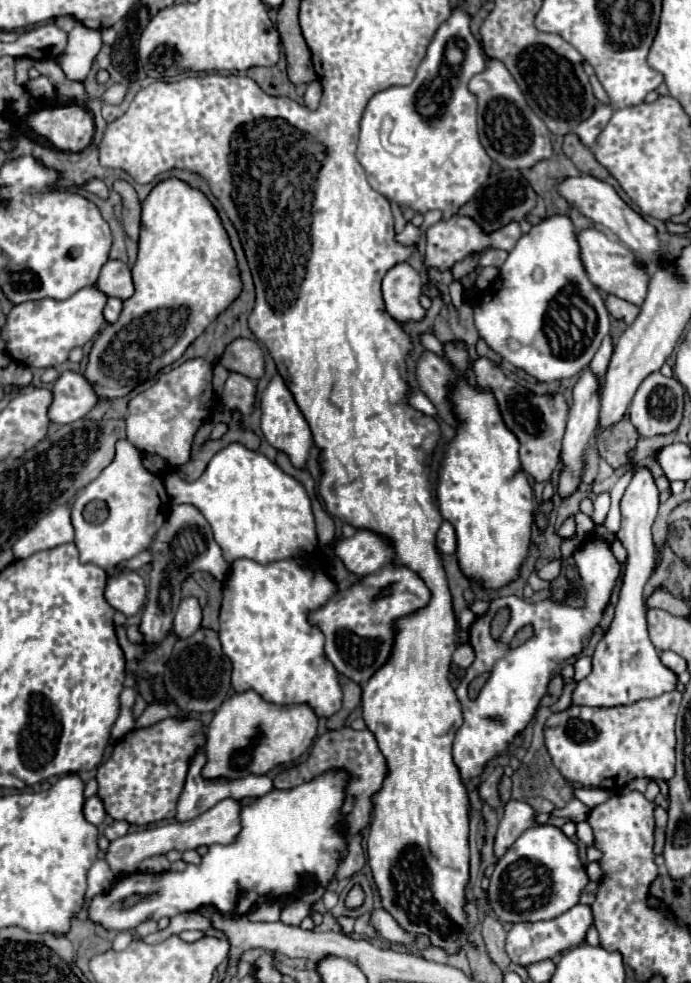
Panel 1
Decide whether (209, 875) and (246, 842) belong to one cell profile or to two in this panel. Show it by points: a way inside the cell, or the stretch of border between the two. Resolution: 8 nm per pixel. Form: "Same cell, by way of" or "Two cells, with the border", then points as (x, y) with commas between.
Same cell, by way of (234, 863)

